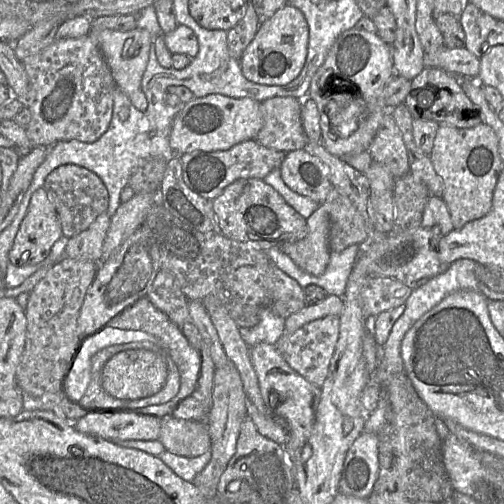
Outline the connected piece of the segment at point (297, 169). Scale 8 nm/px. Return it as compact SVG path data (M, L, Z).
M306 148L290 151L280 168L282 179L291 190L320 205L325 202L332 188L330 172L317 156Z

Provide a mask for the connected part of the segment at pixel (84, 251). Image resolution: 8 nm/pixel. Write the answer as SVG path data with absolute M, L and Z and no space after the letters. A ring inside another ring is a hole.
M107 212L100 214L85 231L68 239L66 256L75 260L89 260L99 264L103 252L103 245L110 228L111 217Z

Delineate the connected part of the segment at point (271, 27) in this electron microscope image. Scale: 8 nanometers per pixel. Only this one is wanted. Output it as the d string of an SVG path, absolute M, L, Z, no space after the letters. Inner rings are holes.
M285 5L271 17L262 19L258 31L240 59L246 79L264 85L284 85L294 80L303 69L308 52L309 26L296 7Z

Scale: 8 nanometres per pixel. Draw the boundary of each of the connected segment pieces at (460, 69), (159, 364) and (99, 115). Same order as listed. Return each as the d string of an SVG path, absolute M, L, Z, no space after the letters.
M442 46L436 52L424 54L424 65L441 68L458 78L477 78L480 70L480 58L466 47L448 48Z
M132 349L113 356L105 365L102 387L111 396L122 400L137 400L152 396L160 391L168 375L166 358L160 351Z
M93 38L56 39L23 62L33 87L33 100L27 105L32 118L26 127L31 150L50 147L62 140L92 143L102 137L112 119L117 85Z

